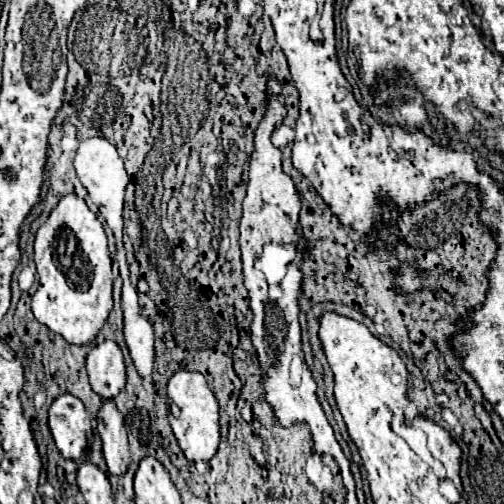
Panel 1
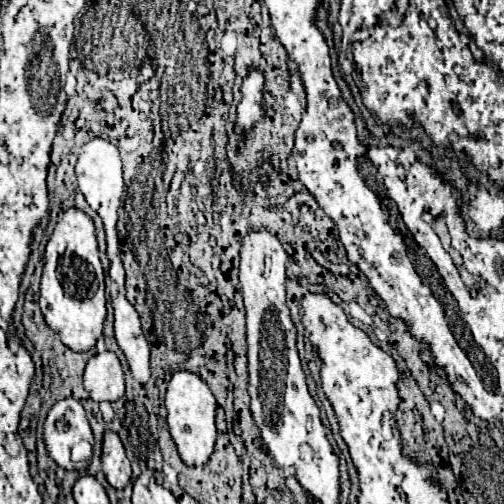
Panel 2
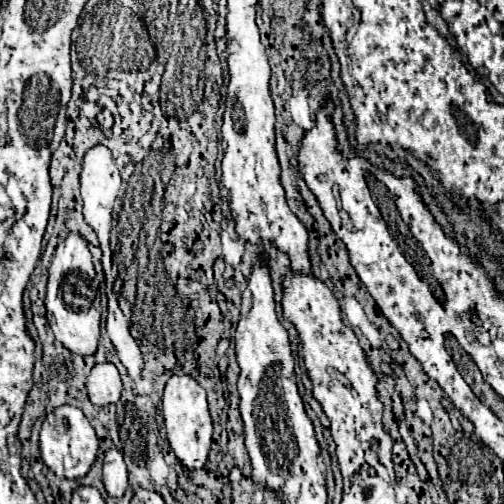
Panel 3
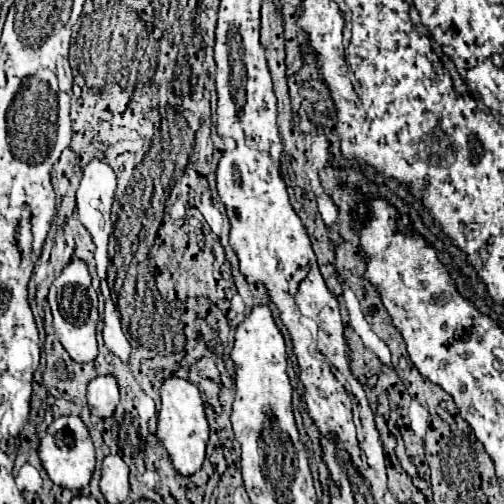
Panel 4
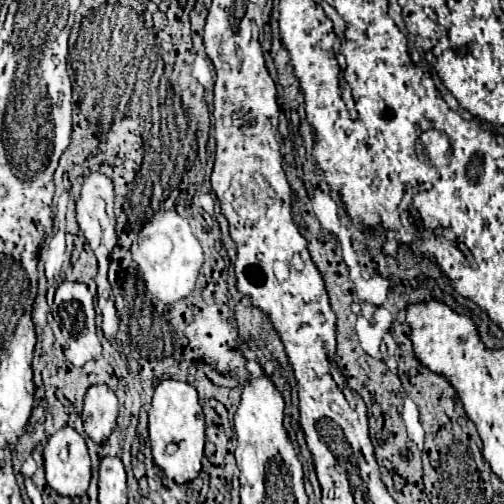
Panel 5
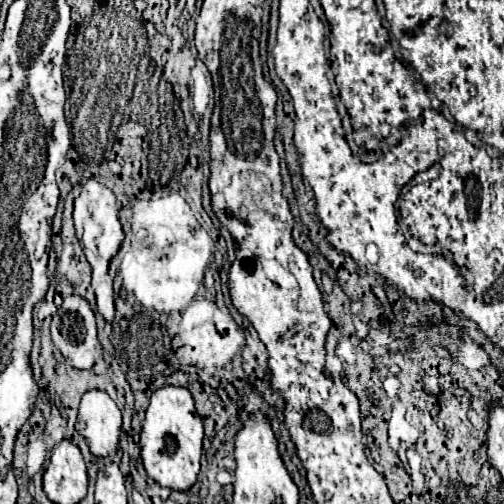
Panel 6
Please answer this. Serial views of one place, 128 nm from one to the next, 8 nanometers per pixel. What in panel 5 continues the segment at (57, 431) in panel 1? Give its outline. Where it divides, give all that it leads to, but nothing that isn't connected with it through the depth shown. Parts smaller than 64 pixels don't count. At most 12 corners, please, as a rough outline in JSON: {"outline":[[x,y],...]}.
{"outline":[[64,426],[44,446],[46,480],[86,494],[92,464],[84,438]]}

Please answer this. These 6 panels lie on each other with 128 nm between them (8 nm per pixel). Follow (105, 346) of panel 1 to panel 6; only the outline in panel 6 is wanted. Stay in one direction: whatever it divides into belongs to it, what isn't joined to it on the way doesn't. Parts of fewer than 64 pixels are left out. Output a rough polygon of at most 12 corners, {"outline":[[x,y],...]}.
{"outline":[[88,390],[78,412],[94,456],[118,448],[122,416],[104,390]]}

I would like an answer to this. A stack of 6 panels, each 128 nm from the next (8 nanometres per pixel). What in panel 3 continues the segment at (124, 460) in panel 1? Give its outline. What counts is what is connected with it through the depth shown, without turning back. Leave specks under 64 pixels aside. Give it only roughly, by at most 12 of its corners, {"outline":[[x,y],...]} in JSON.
{"outline":[[106,450],[102,482],[110,496],[120,498],[128,486],[122,452]]}

